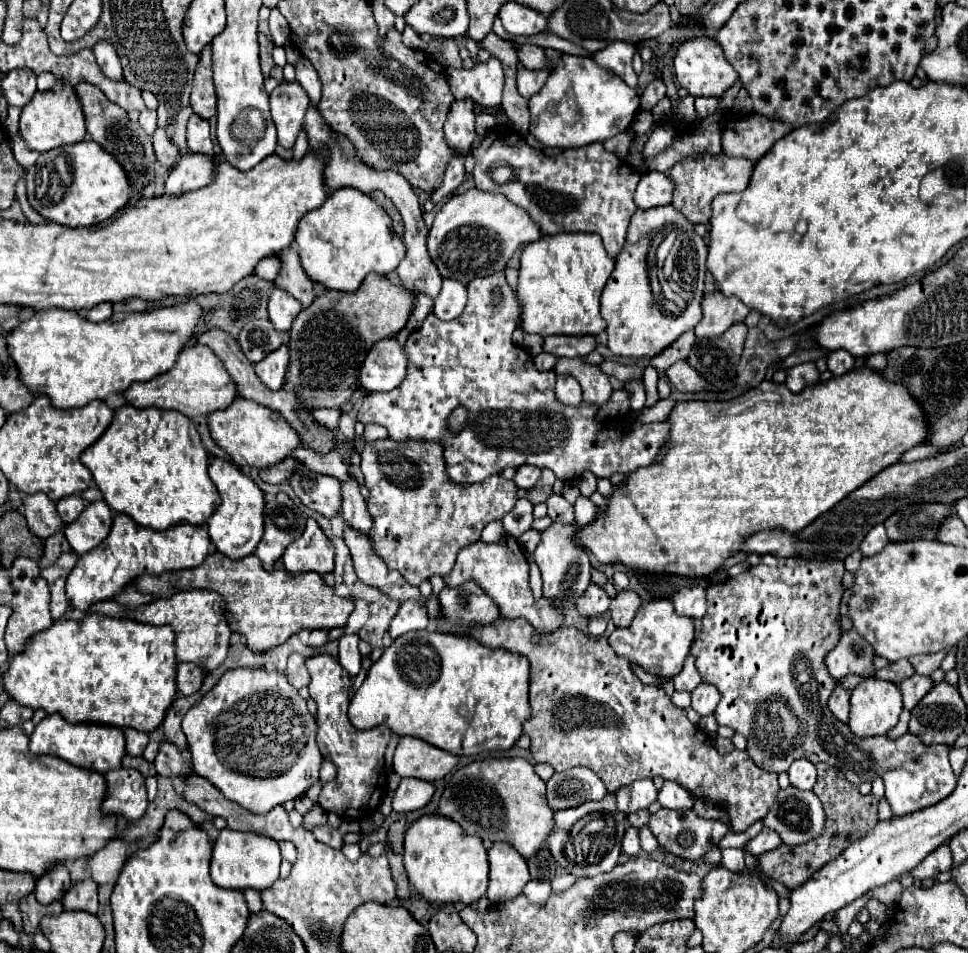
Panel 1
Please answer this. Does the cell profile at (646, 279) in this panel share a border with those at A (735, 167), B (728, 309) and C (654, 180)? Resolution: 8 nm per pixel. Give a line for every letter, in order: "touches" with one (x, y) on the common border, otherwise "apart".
A: touches (683, 214)
B: touches (701, 312)
C: touches (653, 207)

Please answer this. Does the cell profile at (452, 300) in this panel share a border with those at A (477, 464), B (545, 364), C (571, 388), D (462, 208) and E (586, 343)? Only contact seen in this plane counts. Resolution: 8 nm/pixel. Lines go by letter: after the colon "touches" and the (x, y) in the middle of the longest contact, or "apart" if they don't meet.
A: touches (456, 316)
B: apart
C: apart
D: touches (455, 280)
E: apart

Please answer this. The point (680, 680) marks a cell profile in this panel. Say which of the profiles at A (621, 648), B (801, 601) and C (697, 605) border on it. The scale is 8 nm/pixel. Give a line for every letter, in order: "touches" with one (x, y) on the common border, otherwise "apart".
A: touches (682, 666)
B: touches (695, 666)
C: apart

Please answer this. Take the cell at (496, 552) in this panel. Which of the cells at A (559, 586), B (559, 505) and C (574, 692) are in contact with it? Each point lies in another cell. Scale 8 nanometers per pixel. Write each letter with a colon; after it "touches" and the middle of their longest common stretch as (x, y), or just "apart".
A: touches (550, 599)
B: apart
C: touches (525, 620)

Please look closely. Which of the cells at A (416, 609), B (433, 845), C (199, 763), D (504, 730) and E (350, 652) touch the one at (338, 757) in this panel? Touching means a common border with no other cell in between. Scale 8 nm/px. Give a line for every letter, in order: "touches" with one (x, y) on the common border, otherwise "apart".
A: apart
B: apart
C: touches (316, 738)
D: touches (364, 729)
E: touches (343, 667)

